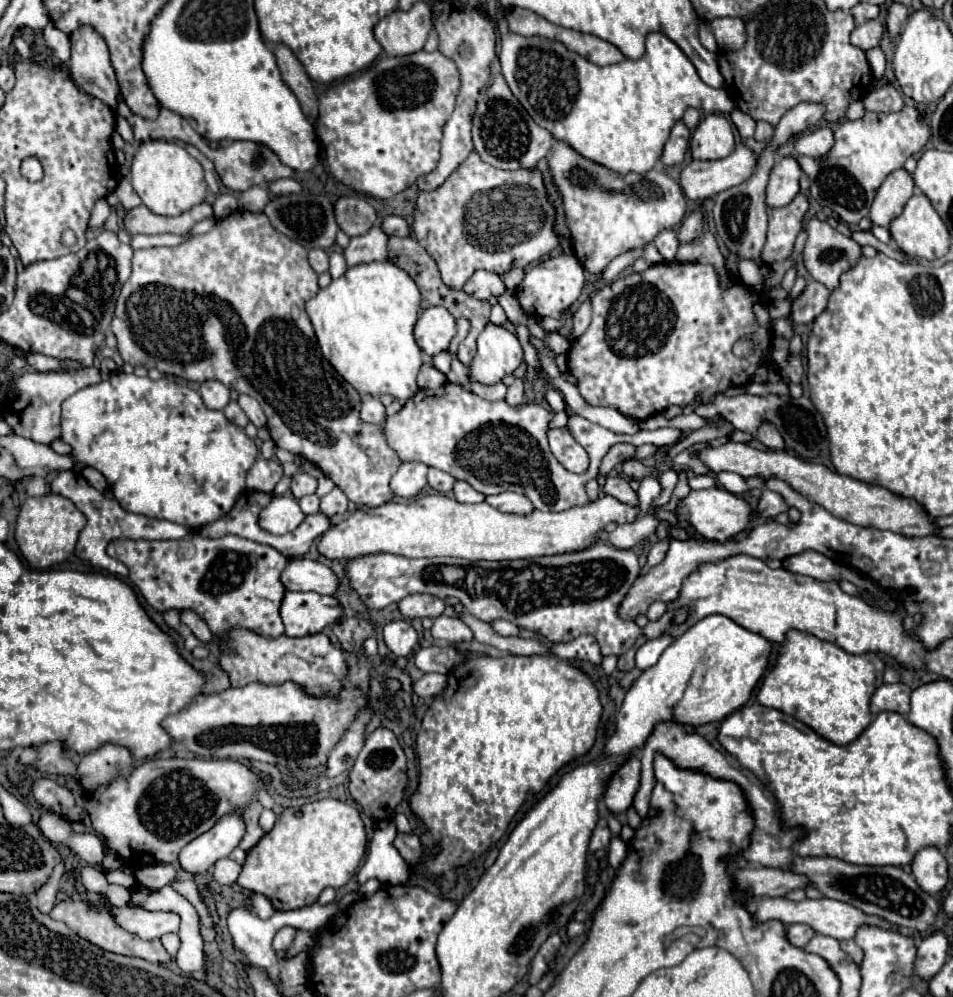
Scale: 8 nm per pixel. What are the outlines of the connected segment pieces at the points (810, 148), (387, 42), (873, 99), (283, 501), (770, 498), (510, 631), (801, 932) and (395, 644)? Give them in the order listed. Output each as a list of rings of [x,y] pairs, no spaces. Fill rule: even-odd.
[[[820,127],[796,139],[796,153],[820,159],[820,155],[826,155],[832,149],[832,143],[834,143],[834,133],[828,127]]]
[[[418,1],[408,11],[392,11],[374,27],[374,37],[388,55],[412,55],[420,51],[432,29],[430,5]]]
[[[888,83],[880,89],[870,91],[864,97],[864,109],[866,111],[880,111],[880,113],[896,113],[900,109],[904,109],[904,101],[900,97],[900,93]]]
[[[272,497],[272,501],[260,513],[260,527],[272,535],[284,535],[294,531],[306,515],[300,511],[294,497]]]
[[[764,489],[762,497],[760,497],[760,505],[758,505],[758,511],[754,511],[754,515],[762,515],[762,517],[776,517],[778,513],[784,513],[788,511],[790,507],[786,505],[784,497],[780,497],[778,493],[770,491],[770,489]]]
[[[496,619],[490,625],[498,635],[504,635],[504,637],[518,637],[520,635],[520,627],[516,623],[510,623],[510,621],[504,621],[504,619]]]
[[[796,923],[796,925],[786,927],[786,929],[788,929],[788,941],[794,947],[804,947],[816,935],[816,931],[812,931],[812,927],[804,927],[802,923]]]
[[[390,621],[384,625],[384,641],[396,657],[406,657],[418,645],[418,633],[408,621]]]

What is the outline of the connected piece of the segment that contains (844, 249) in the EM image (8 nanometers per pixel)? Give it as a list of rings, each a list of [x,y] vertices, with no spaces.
[[[816,217],[806,223],[806,233],[808,233],[808,241],[804,247],[804,265],[816,281],[824,283],[832,291],[840,285],[840,275],[850,271],[860,261],[862,247],[852,237],[838,233],[826,221],[818,221]]]

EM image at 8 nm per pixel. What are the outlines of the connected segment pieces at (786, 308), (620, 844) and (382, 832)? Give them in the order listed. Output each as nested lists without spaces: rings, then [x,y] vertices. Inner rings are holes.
[[[784,299],[784,301],[776,301],[776,303],[772,303],[772,307],[770,307],[770,317],[776,321],[776,319],[780,319],[780,317],[786,317],[788,313],[790,313],[790,301],[788,299]]]
[[[612,835],[610,839],[610,845],[608,845],[608,863],[610,867],[618,867],[626,857],[626,843],[618,837],[618,835]]]
[[[394,821],[378,823],[374,837],[370,841],[370,851],[366,863],[358,871],[358,883],[366,883],[368,879],[378,879],[382,885],[404,885],[408,883],[410,869],[400,853],[394,849],[392,841],[396,837]]]

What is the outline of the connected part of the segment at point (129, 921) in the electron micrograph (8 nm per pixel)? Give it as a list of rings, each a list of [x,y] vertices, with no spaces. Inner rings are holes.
[[[104,895],[100,899],[100,903],[116,919],[118,927],[124,927],[128,933],[134,933],[140,939],[156,939],[158,935],[178,933],[178,929],[180,929],[180,917],[176,913],[148,911],[148,909],[132,907],[132,905],[116,907]]]

